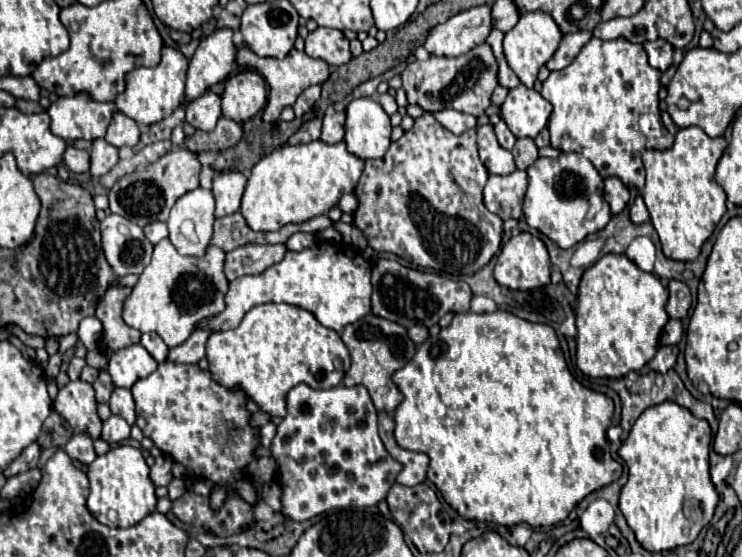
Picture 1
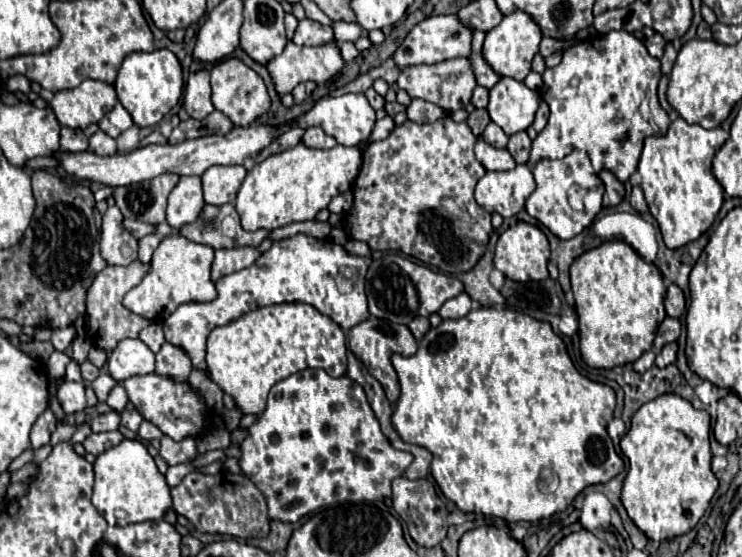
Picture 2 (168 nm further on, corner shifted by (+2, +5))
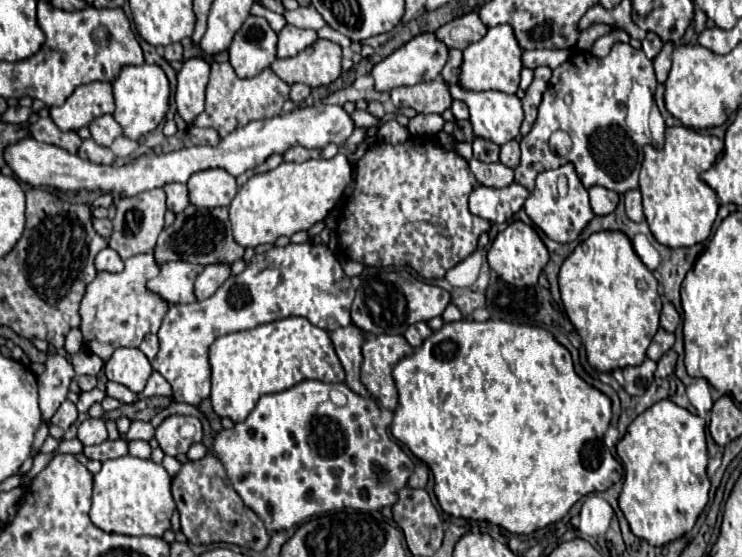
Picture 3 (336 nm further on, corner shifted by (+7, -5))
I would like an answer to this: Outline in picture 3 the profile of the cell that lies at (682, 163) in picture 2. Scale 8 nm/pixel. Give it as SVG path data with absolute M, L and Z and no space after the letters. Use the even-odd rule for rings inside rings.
M682 125L666 129L666 143L662 149L654 149L652 145L644 147L644 161L640 169L642 205L650 231L660 245L672 249L692 247L708 239L718 213L718 197L700 179L700 173L712 167L722 149L722 139Z

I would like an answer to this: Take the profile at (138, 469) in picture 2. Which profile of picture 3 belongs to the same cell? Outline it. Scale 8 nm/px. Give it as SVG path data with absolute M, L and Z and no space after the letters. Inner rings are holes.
M132 455L108 459L94 475L90 519L106 533L162 537L162 533L170 529L170 517L174 509L176 505L170 495L170 475L162 465L156 465L150 459L138 459Z

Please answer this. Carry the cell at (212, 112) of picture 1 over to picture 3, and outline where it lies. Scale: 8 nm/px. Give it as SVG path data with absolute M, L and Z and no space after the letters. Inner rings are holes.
M204 59L184 61L178 73L176 85L176 107L178 115L192 125L194 119L204 111L204 91L208 83L210 65Z

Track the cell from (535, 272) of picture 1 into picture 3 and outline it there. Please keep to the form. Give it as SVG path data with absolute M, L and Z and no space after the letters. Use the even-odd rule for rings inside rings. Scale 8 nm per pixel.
M512 221L502 233L498 233L492 247L488 249L488 265L500 275L502 281L506 281L508 285L514 285L514 287L536 285L538 275L542 273L546 263L548 263L546 245L542 243L536 229L522 221Z

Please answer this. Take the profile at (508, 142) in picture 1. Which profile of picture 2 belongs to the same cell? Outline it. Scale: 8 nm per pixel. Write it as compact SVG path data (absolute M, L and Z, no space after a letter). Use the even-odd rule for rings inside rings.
M489 123L489 125L485 127L481 139L483 139L485 143L493 145L493 147L499 147L499 149L507 147L507 141L509 141L509 137L505 135L505 131L503 131L499 125L495 125L495 123Z

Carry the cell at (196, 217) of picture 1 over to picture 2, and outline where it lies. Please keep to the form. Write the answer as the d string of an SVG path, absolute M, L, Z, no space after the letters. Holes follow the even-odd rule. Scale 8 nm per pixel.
M181 177L175 189L169 193L167 223L173 229L179 229L185 221L195 221L203 205L201 177Z

